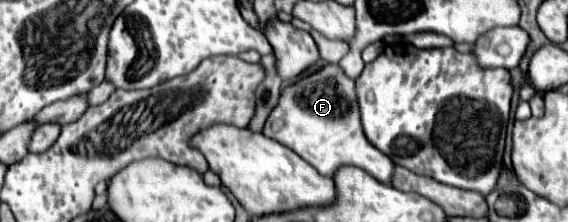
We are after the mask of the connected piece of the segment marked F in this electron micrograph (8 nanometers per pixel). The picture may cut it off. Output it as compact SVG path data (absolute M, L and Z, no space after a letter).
M324 64L314 74L288 84L280 94L276 110L268 116L262 134L294 150L324 176L334 176L340 166L358 166L386 184L394 172L392 160L364 138L354 82L338 64Z

